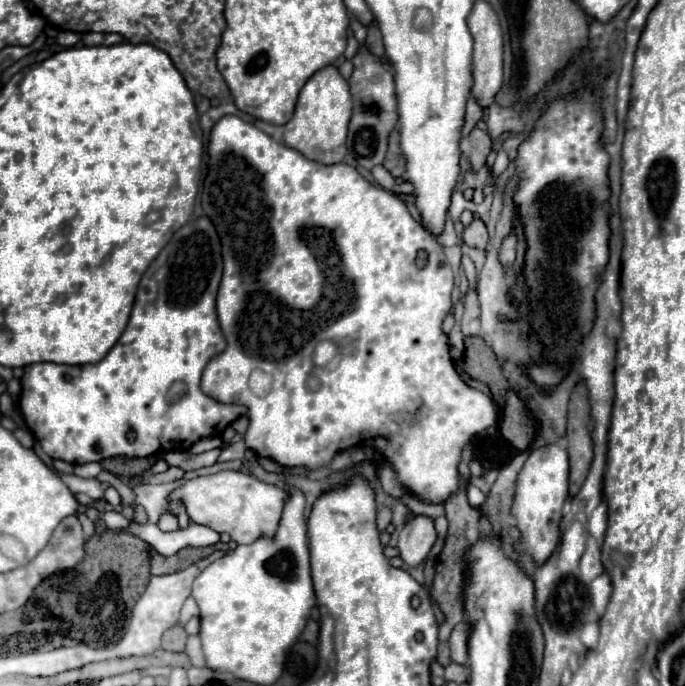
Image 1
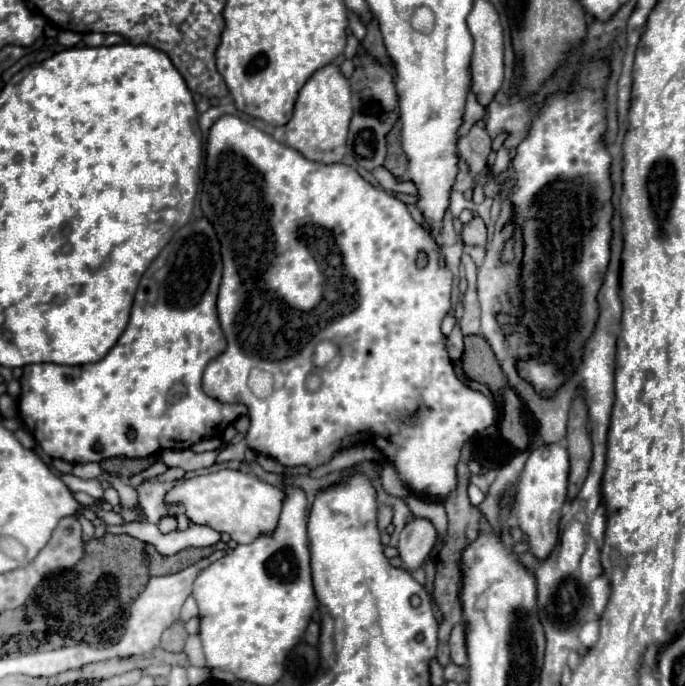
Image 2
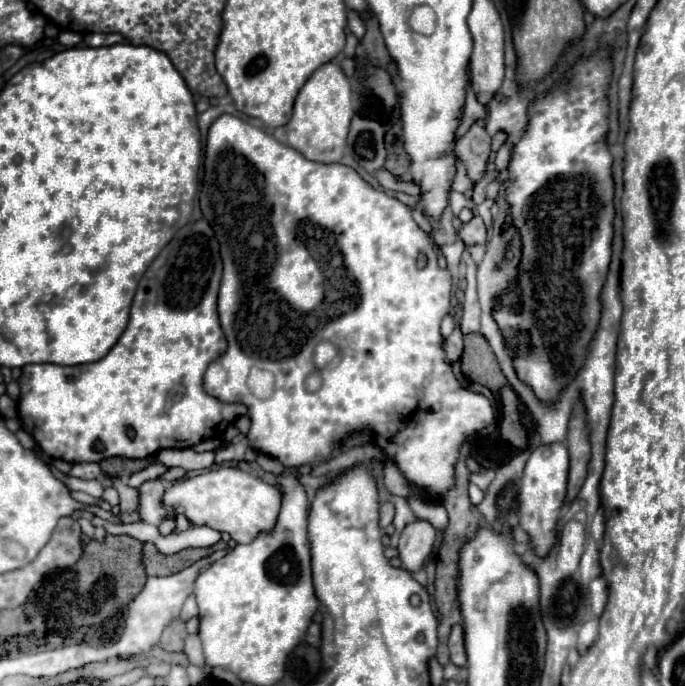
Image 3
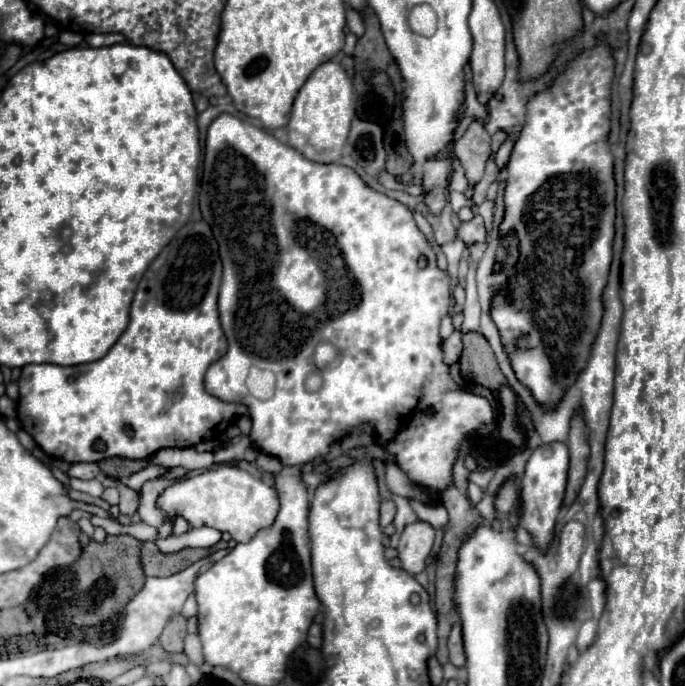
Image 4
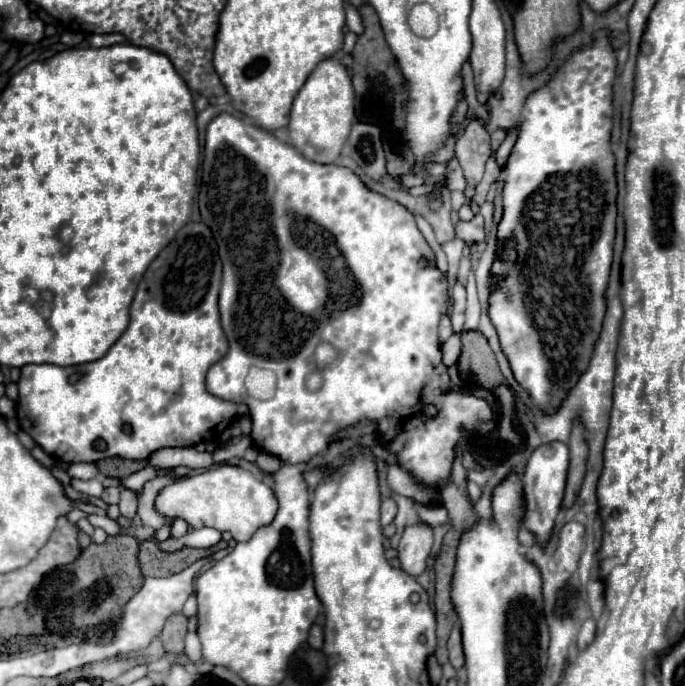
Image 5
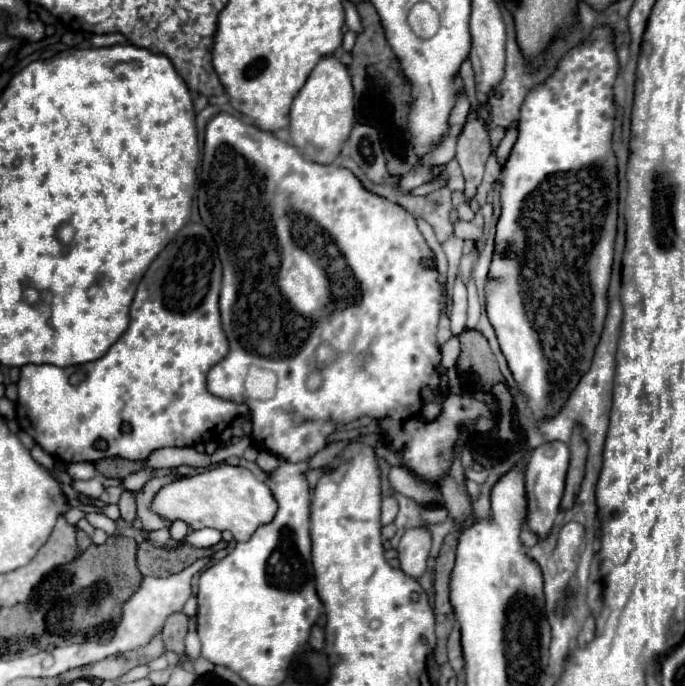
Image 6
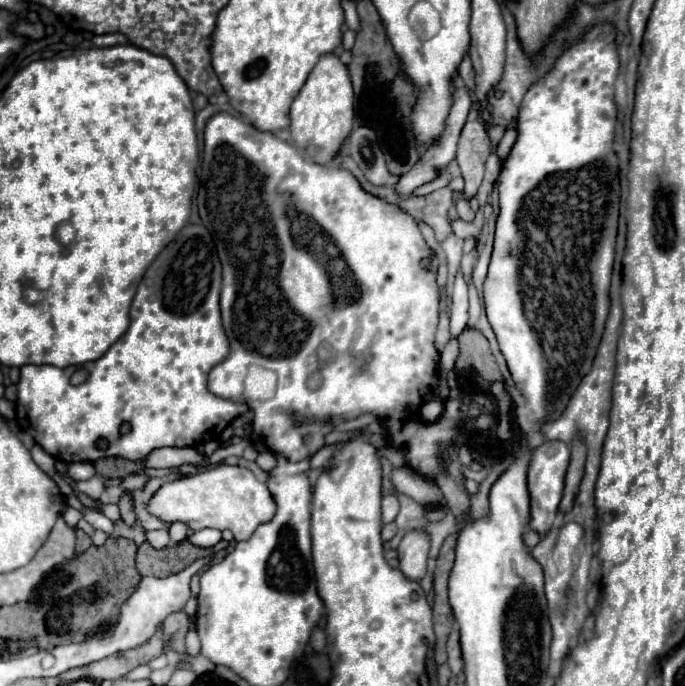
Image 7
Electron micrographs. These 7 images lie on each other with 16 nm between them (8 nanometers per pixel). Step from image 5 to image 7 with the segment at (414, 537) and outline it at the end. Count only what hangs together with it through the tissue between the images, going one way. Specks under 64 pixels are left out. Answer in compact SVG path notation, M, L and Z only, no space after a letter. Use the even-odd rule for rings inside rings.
M408 532L398 546L398 570L412 582L420 582L424 578L428 550L430 540L424 532Z

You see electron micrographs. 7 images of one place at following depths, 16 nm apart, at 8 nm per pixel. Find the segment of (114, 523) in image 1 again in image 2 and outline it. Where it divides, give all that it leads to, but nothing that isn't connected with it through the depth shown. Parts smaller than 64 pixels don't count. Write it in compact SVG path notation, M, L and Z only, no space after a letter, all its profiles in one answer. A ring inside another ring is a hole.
M94 505L84 507L84 508L95 511L99 518L106 521L107 524L110 524L112 526L122 526L126 524L125 520L122 518L121 514L119 513L115 513L113 511L105 511L103 509L99 509L98 507Z

